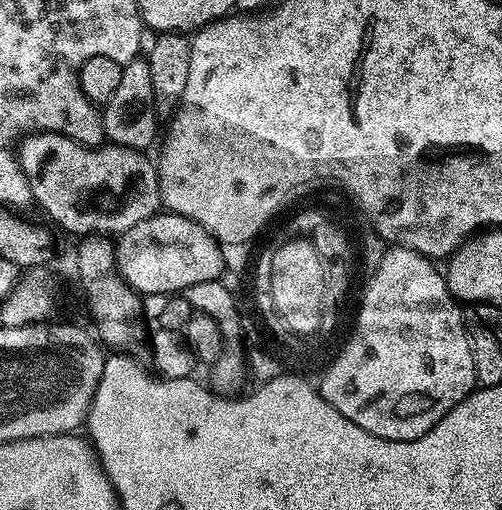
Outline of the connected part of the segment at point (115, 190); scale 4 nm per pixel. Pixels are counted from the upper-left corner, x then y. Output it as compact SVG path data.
M35 132L32 136L26 136L19 144L19 159L21 169L25 171L25 176L29 179L29 185L33 191L33 198L36 207L41 207L59 227L65 232L74 232L77 238L87 236L108 236L116 237L122 232L131 230L131 226L135 226L135 222L143 222L145 218L151 218L162 211L161 191L159 190L159 178L157 177L157 166L152 159L148 160L144 151L135 148L120 148L118 144L106 143L104 146L90 146L88 144L80 144L71 138L62 136L60 132Z

